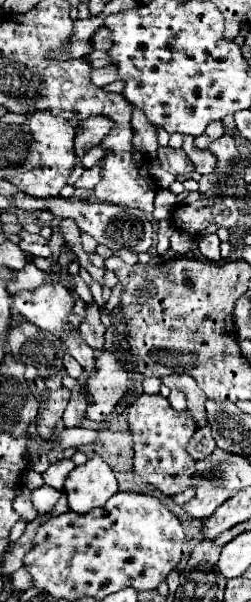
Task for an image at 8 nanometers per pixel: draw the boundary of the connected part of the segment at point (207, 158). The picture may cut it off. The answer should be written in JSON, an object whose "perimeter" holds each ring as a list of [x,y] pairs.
{"perimeter":[[[186,135],[184,137],[184,143],[182,143],[182,149],[186,151],[190,163],[194,165],[194,169],[200,173],[200,175],[208,175],[214,171],[216,167],[216,161],[214,161],[214,155],[210,151],[200,151],[194,147],[194,137]]]}

